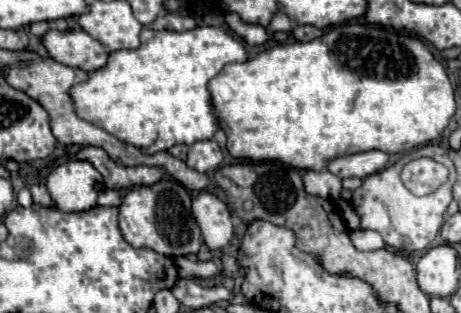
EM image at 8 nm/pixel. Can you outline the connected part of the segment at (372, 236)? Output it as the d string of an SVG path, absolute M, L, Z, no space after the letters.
M356 229L350 233L350 239L352 239L352 245L358 249L358 251L376 251L376 249L384 249L384 241L380 237L380 233L376 231L362 231L362 229Z

